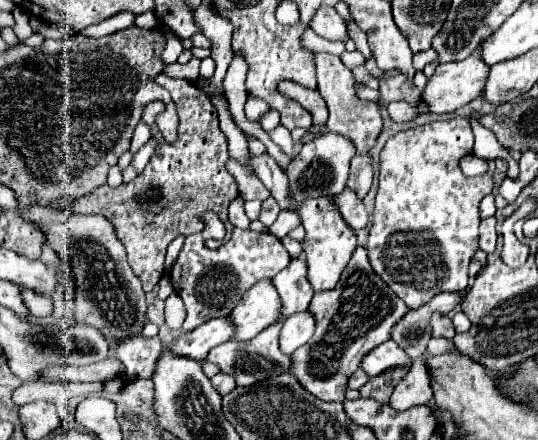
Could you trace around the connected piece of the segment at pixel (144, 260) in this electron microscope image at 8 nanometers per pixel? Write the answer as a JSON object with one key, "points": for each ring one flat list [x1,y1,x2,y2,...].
{"points":[[164,73,156,77,156,83,164,85,176,103,180,121,178,139,174,143,164,141,156,125,156,115,162,111,160,103,150,103,144,109,142,119,152,127,152,137,160,141,160,147,152,155,146,169,134,181,130,181,126,189,110,189,108,185,102,185,80,199,50,203,52,209,104,215,106,219,112,219,116,235,128,251,128,263,140,277,146,293,150,293,162,279,168,245,178,235,192,235,202,231,200,215,204,211,216,211,226,225,226,235,232,235,228,205,238,197,238,185,234,177,224,169,228,161,228,141,218,127,218,113,208,95,198,89,196,83,186,79,170,79]]}

